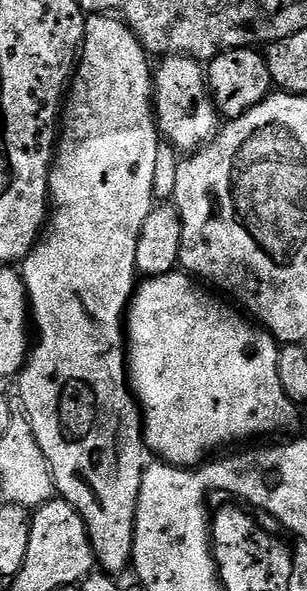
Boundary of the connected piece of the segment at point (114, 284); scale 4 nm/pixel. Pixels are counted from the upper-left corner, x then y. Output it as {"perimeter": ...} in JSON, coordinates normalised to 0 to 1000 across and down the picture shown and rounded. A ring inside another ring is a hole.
{"perimeter":[[[283,27],[283,42],[270,59],[270,78],[257,90],[251,113],[225,144],[225,161],[199,190],[199,222],[186,230],[186,249],[173,266],[166,308],[160,313],[160,371],[114,418],[68,442],[75,482],[88,487],[88,513],[107,555],[127,560],[127,577],[98,584],[88,613],[55,638],[59,668],[81,680],[81,694],[94,714],[107,721],[107,734],[121,741],[121,755],[134,755],[134,768],[166,790],[179,810],[179,831],[215,846],[283,892],[296,922],[309,932],[319,959],[352,971],[384,971],[430,959],[433,917],[440,915],[440,871],[446,849],[459,836],[466,794],[482,790],[485,778],[472,770],[466,748],[466,699],[453,695],[453,682],[440,677],[420,648],[414,621],[414,585],[407,580],[407,536],[440,499],[446,486],[446,409],[459,403],[459,389],[472,382],[472,369],[485,369],[492,354],[508,343],[498,315],[498,288],[511,288],[511,254],[524,242],[524,225],[511,215],[505,178],[498,174],[498,108],[485,91],[459,78],[459,71],[433,58],[420,42],[401,39],[384,27]]]}

